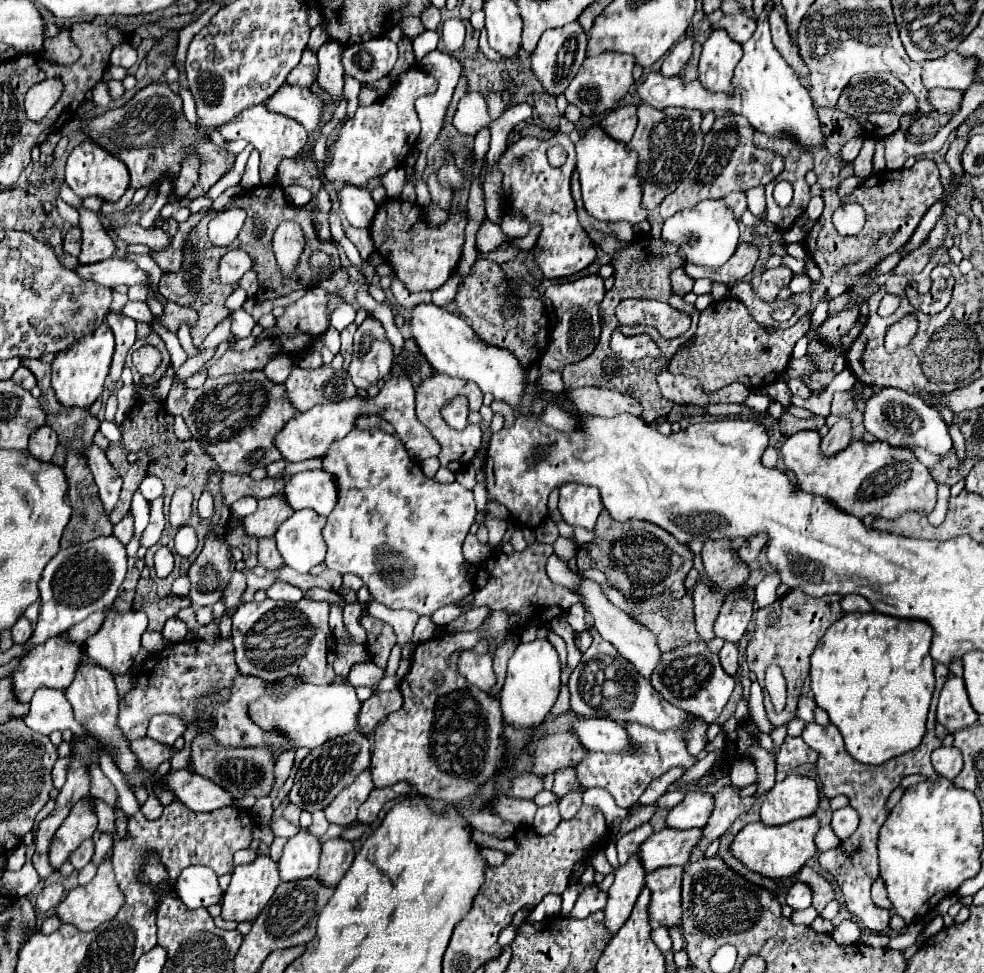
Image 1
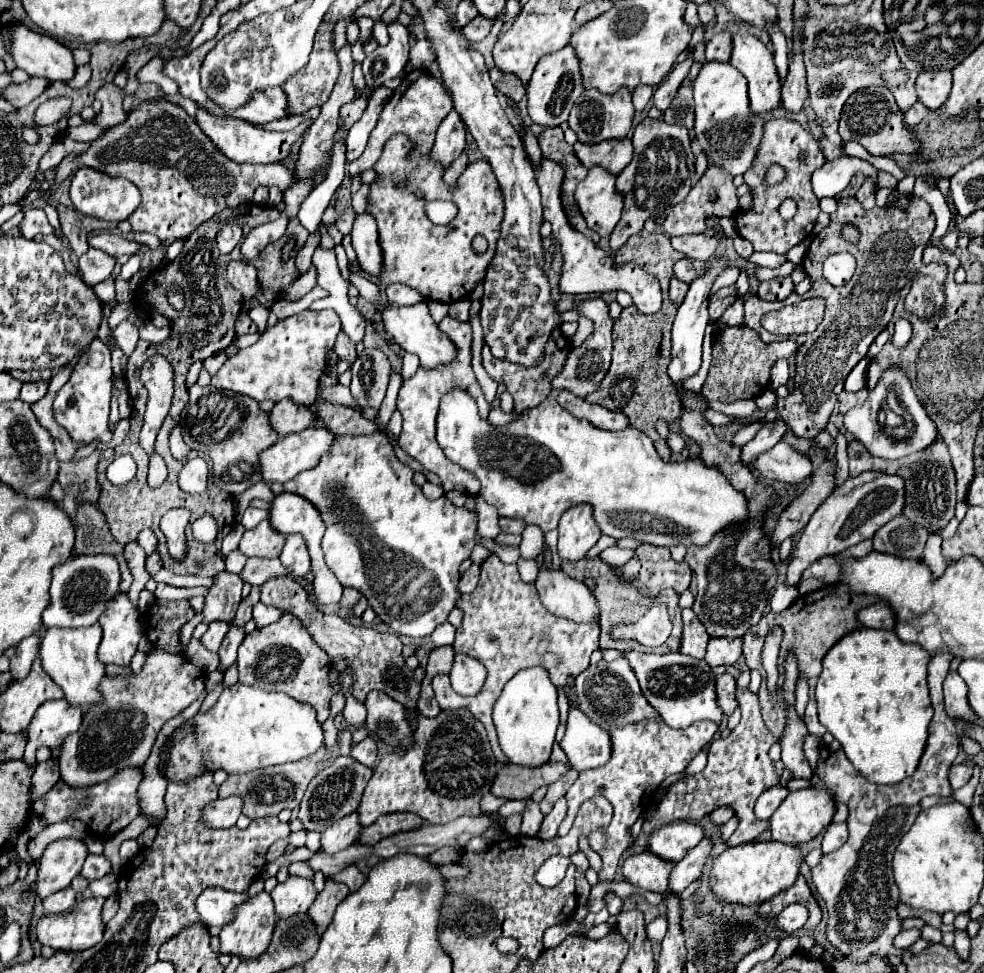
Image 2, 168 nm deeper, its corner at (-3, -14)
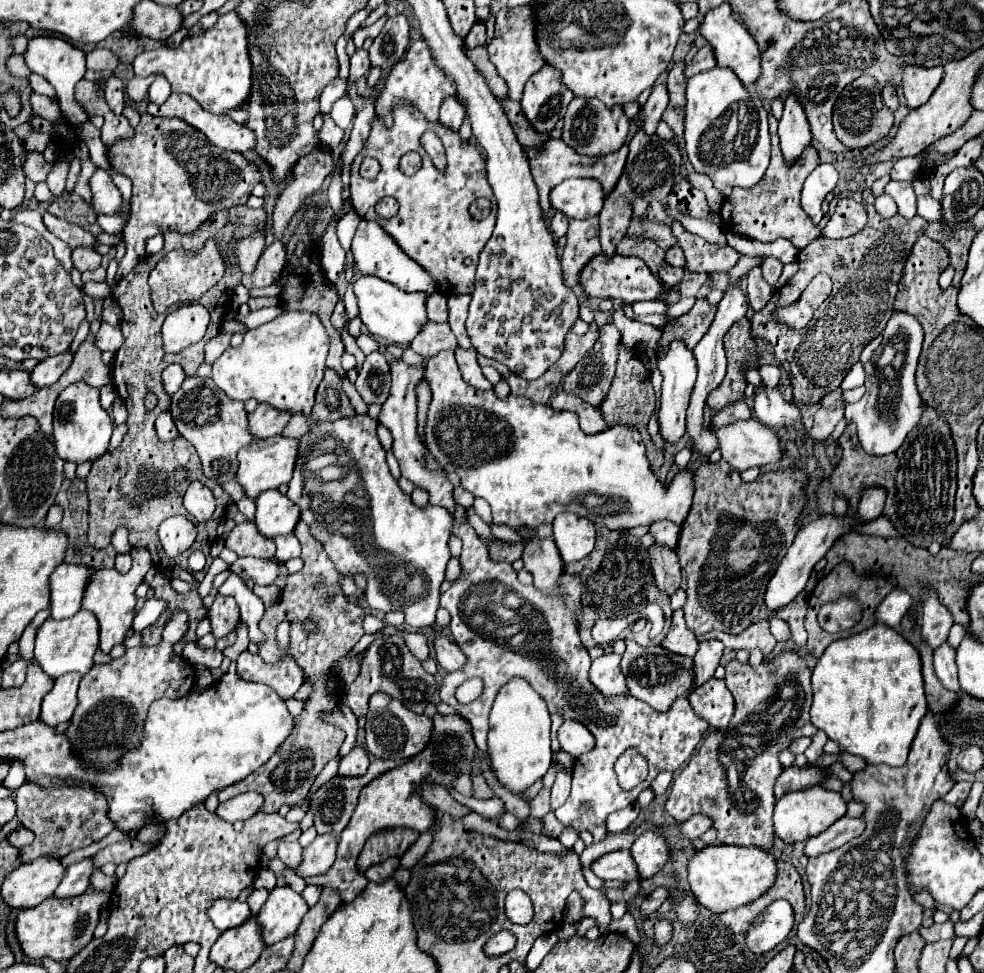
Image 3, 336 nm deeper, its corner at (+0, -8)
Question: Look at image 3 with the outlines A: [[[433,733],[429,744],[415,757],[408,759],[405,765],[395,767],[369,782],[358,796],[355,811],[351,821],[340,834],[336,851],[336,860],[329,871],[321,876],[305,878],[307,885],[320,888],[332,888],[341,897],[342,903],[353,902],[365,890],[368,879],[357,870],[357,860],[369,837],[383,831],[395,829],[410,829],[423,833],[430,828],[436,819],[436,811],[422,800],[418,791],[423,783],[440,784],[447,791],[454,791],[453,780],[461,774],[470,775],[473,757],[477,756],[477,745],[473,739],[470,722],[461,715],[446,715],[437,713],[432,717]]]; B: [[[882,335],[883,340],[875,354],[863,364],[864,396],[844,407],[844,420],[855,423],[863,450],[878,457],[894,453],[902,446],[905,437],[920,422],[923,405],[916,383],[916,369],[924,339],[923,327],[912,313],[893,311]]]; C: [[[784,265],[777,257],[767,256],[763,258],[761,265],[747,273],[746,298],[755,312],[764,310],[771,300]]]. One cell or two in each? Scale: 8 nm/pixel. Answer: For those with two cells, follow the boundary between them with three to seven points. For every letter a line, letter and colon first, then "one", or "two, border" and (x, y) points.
A: one
B: one
C: two, border (761, 265), (762, 278), (774, 288)

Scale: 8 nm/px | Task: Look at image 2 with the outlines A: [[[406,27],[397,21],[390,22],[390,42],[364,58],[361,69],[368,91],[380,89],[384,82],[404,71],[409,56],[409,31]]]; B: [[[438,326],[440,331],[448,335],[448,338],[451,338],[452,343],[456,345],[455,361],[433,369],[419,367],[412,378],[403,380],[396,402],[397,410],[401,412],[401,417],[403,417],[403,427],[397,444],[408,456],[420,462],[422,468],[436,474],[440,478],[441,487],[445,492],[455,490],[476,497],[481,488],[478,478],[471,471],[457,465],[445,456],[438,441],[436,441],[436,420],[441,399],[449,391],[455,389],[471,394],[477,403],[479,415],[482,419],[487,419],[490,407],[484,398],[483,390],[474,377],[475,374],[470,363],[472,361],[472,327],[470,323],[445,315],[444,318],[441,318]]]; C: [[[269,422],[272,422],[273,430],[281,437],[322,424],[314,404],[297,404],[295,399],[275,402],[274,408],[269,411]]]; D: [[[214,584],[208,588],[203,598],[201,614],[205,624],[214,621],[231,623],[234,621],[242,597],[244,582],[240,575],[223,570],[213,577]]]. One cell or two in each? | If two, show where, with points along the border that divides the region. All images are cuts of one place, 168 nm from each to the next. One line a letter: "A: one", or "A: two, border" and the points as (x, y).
A: one
B: one
C: one
D: one

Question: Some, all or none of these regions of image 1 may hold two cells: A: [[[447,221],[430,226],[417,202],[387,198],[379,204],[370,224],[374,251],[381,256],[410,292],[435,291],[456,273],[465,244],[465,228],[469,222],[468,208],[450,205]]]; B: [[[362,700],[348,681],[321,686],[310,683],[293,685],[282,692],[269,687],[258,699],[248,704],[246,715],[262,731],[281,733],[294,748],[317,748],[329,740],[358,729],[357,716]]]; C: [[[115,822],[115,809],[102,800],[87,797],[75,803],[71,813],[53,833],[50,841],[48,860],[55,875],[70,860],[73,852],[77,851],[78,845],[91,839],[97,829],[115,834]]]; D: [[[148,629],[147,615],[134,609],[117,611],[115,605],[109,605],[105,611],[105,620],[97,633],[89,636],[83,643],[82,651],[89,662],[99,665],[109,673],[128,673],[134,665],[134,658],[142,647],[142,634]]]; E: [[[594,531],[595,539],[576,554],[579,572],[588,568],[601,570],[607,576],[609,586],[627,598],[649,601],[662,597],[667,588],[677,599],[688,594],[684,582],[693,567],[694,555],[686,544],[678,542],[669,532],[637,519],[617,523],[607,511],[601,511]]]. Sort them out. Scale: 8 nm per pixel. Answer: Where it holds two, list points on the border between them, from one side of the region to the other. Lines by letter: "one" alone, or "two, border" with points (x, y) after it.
A: one
B: one
C: two, border (92, 799), (91, 809), (97, 818), (98, 828)
D: one
E: one

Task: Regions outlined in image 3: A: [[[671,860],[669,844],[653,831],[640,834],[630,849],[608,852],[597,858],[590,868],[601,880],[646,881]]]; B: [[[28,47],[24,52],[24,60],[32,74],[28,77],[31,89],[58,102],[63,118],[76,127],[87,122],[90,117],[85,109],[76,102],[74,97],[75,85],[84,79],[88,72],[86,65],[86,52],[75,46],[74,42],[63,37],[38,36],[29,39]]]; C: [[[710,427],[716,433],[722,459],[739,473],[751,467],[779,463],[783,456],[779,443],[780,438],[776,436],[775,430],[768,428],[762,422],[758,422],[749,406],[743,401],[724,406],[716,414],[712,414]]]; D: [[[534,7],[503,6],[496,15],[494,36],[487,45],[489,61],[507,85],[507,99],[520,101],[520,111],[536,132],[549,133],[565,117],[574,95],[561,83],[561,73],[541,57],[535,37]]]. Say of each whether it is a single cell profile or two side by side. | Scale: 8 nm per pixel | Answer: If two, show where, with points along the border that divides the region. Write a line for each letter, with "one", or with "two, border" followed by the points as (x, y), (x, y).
A: two, border (630, 849), (630, 855), (636, 865), (636, 872), (640, 879)
B: two, border (32, 73), (38, 73), (56, 91), (59, 97), (58, 103)
C: two, border (753, 416), (748, 419), (727, 423), (714, 431)
D: two, border (545, 62), (524, 84), (520, 100)

